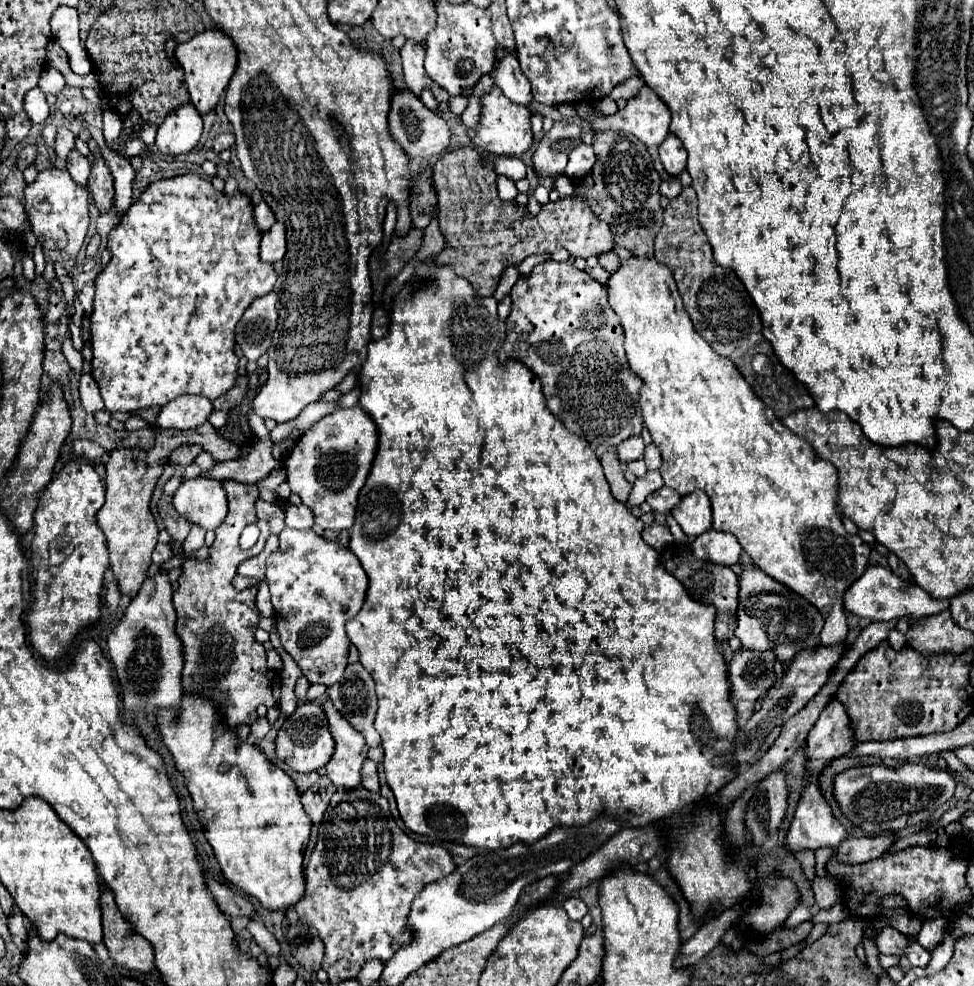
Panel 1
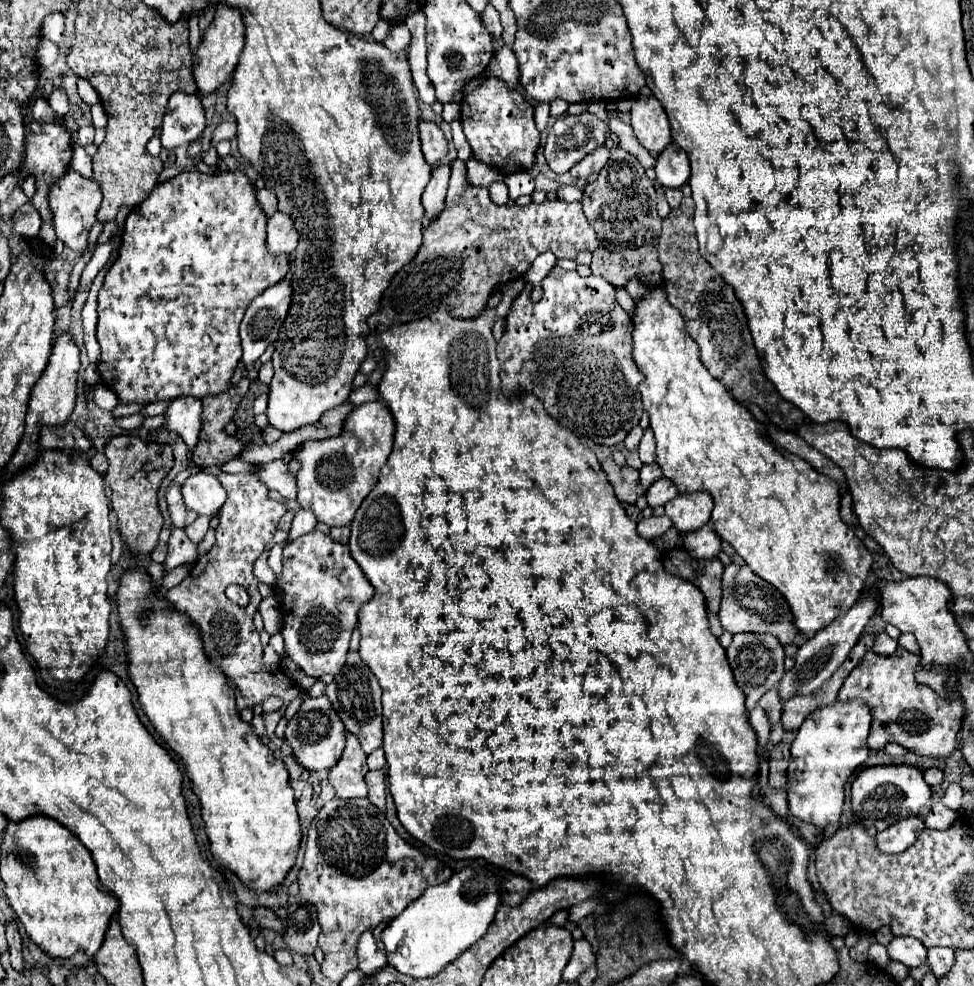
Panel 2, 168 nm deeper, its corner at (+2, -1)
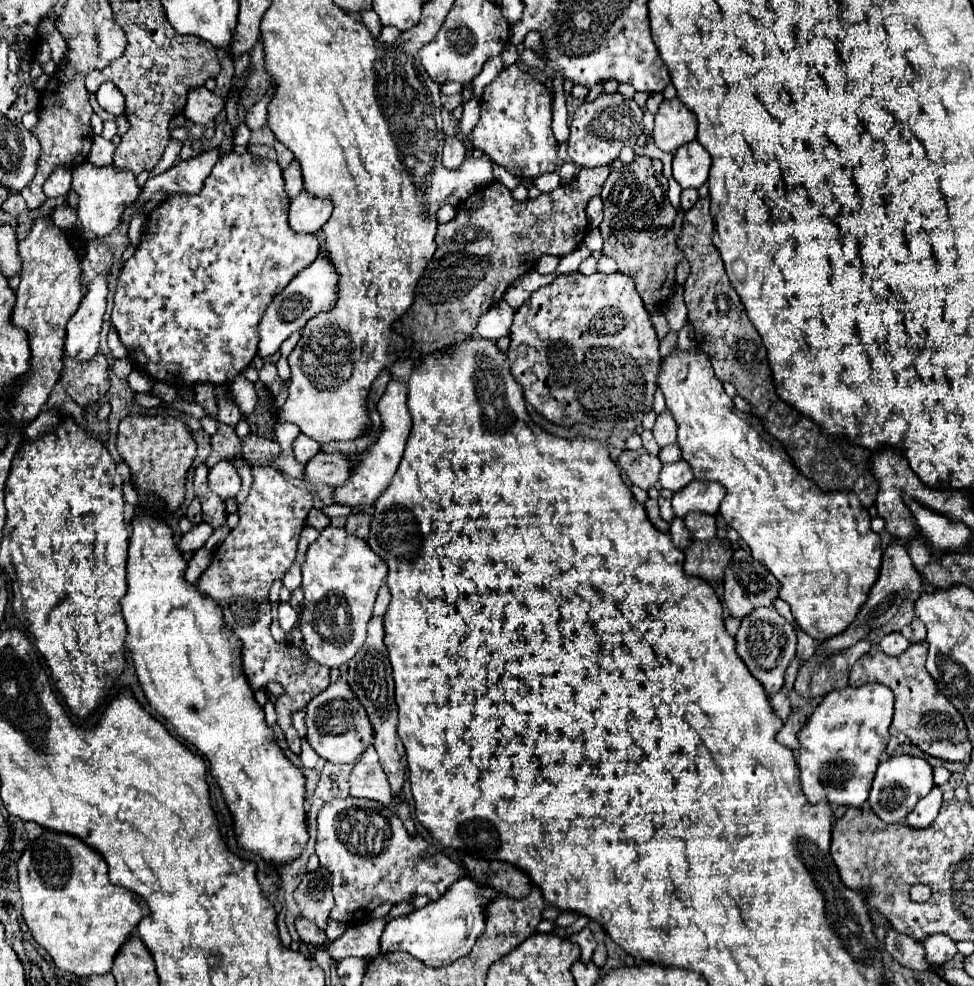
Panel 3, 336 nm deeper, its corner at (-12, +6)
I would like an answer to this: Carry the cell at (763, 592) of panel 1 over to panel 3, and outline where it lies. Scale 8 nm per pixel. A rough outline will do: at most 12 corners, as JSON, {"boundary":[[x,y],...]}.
{"boundary":[[744,549],[724,569],[724,603],[742,619],[774,605],[776,577]]}

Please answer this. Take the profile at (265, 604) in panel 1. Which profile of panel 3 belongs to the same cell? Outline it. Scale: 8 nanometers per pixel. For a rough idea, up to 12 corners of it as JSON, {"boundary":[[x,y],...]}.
{"boundary":[[280,603],[278,621],[284,631],[292,631],[296,611],[290,603]]}

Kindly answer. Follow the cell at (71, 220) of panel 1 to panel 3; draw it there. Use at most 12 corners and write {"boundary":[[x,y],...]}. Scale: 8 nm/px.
{"boundary":[[84,161],[72,169],[80,227],[120,225],[140,195],[136,175]]}

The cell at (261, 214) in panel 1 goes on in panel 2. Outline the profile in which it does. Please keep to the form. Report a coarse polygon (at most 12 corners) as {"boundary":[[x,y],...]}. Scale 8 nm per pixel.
{"boundary":[[266,188],[258,190],[258,202],[266,218],[276,212],[276,196]]}

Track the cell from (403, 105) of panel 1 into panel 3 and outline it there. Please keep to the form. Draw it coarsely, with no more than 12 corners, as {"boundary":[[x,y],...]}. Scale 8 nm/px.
{"boundary":[[456,137],[444,141],[444,167],[458,169],[466,159]]}

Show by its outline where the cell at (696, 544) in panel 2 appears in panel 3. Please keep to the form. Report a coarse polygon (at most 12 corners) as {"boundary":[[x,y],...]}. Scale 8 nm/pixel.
{"boundary":[[702,511],[684,515],[694,539],[712,539],[716,521]]}

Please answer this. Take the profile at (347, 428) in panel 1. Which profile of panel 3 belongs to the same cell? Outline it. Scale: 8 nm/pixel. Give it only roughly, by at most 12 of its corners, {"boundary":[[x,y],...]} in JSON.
{"boundary":[[392,379],[382,433],[352,455],[338,503],[368,509],[392,481],[410,435],[408,385]]}

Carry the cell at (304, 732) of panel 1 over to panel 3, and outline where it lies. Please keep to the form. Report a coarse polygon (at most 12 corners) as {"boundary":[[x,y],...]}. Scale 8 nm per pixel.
{"boundary":[[344,679],[306,707],[310,747],[352,763],[372,743],[366,709]]}

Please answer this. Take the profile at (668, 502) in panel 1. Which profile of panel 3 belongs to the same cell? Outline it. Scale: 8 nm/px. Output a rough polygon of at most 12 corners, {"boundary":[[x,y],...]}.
{"boundary":[[684,459],[662,465],[660,485],[680,491],[694,479]]}

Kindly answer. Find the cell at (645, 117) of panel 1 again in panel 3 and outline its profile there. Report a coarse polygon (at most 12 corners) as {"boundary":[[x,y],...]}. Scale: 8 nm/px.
{"boundary":[[680,99],[662,101],[654,141],[674,153],[696,139],[696,115]]}

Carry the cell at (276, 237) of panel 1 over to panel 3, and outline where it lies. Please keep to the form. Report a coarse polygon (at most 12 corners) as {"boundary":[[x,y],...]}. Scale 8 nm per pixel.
{"boundary":[[306,189],[290,203],[290,227],[318,233],[332,201]]}

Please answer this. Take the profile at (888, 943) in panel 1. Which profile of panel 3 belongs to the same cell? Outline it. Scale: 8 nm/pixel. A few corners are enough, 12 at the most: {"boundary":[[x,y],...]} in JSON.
{"boundary":[[944,935],[922,941],[926,961],[942,965],[958,953],[956,943]]}

